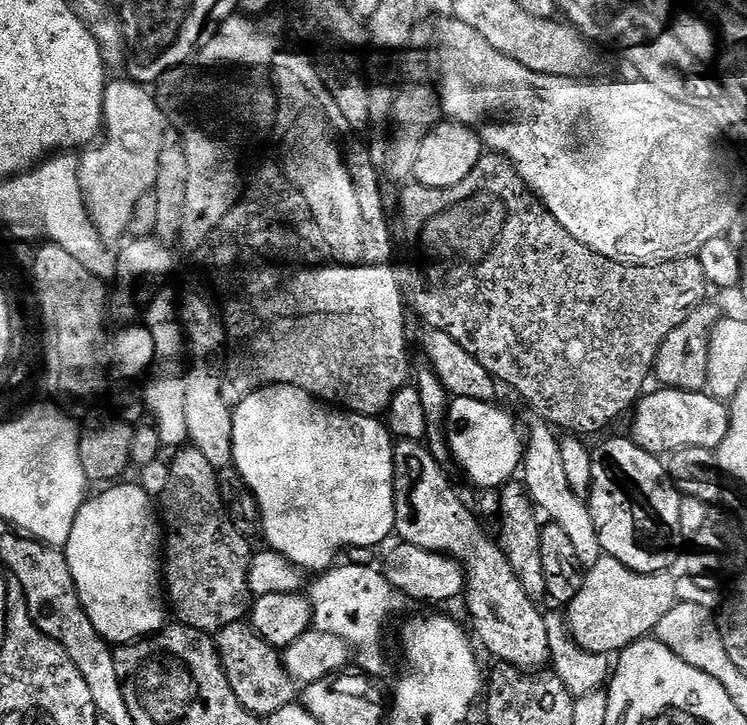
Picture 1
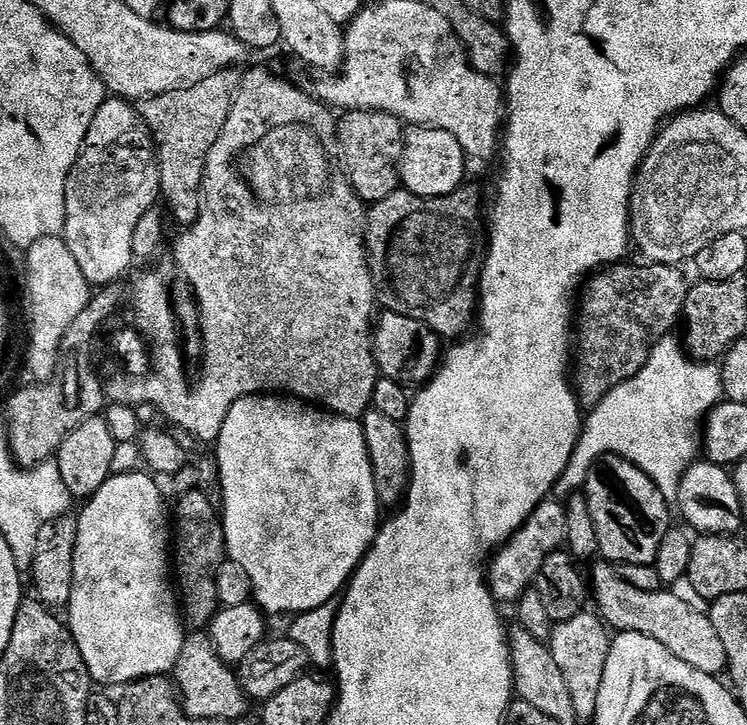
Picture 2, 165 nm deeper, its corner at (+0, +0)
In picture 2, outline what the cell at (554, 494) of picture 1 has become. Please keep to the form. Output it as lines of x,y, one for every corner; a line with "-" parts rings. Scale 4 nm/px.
598,560
588,572
588,584
597,613
609,629
617,633
640,633
661,642
676,658
711,676
727,671
728,659
722,638
711,617
697,612
674,596
671,590
644,591
626,582
619,569
609,561

